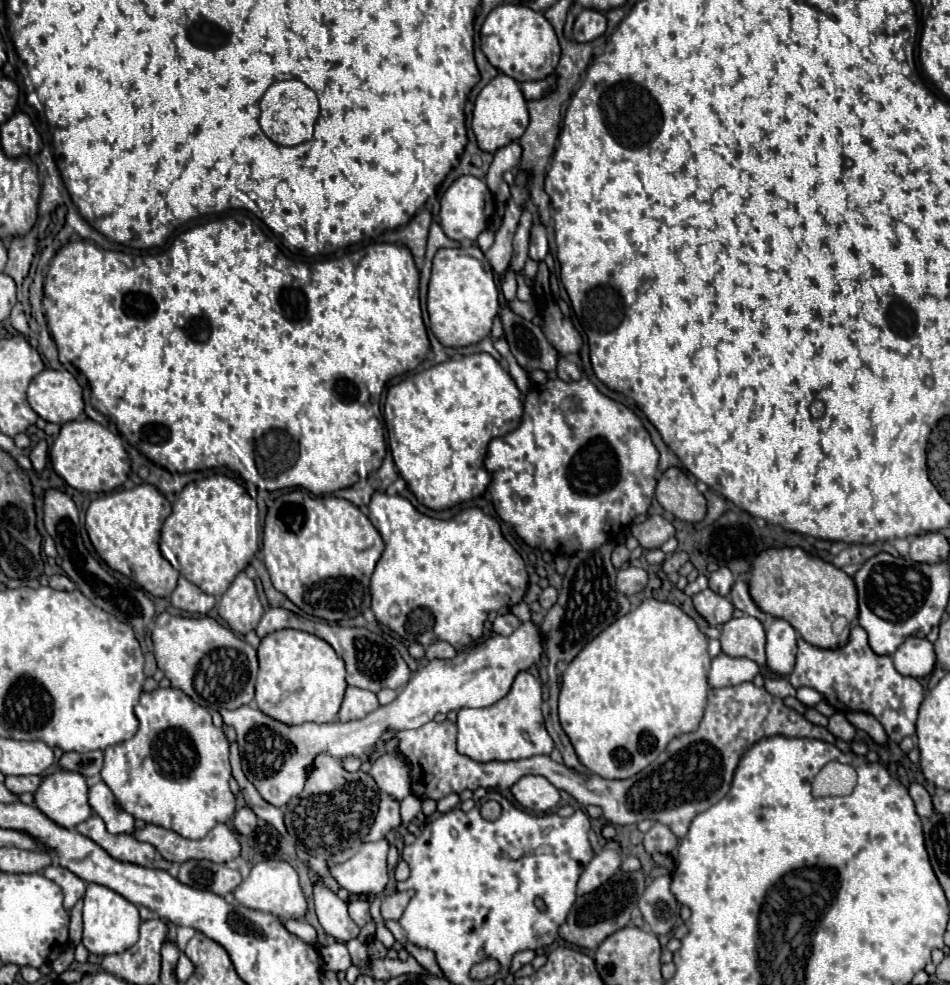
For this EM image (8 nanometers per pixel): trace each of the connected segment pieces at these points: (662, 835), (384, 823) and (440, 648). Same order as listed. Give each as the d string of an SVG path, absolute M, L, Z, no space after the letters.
M654 824L646 834L644 834L644 848L646 852L666 852L672 854L678 848L678 838L672 834L672 830L664 824Z
M382 796L378 816L370 832L364 836L364 842L376 842L380 838L386 838L386 834L390 830L396 830L398 826L400 826L400 804L390 796Z
M436 642L436 644L430 644L426 648L426 658L428 660L434 660L434 658L454 658L458 652L448 644L448 642Z

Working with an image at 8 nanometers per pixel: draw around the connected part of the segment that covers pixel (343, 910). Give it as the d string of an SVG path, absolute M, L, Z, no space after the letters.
M316 880L312 884L312 890L314 890L316 914L318 914L322 928L326 930L326 934L336 938L338 942L348 942L352 938L356 938L360 928L350 918L346 902L340 900L336 896L336 892L330 890L322 880Z

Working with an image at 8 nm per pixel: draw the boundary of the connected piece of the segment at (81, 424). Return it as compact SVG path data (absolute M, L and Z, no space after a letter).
M90 418L72 420L62 426L50 448L50 462L56 474L80 492L112 492L124 484L130 472L130 456L124 450L122 438Z

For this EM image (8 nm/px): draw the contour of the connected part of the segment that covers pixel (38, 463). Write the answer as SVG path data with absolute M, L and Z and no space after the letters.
M45 439L40 440L40 442L31 448L30 460L32 462L32 468L34 468L34 472L36 472L36 474L40 474L40 472L45 468L48 450L48 443Z

